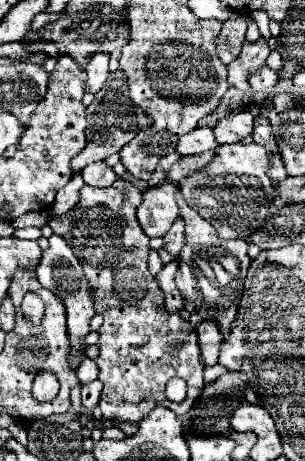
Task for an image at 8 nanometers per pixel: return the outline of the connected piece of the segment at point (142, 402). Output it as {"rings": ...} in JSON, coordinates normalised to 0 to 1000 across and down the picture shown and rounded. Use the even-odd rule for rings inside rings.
{"rings":[[[387,386],[367,403],[354,408],[308,408],[308,403],[275,403],[262,412],[262,438],[216,464],[203,469],[170,469],[164,473],[164,495],[177,508],[210,516],[249,560],[262,564],[275,581],[275,599],[302,616],[308,646],[315,646],[315,677],[341,690],[321,725],[321,755],[328,768],[315,777],[315,790],[328,798],[328,829],[341,833],[334,855],[328,855],[328,889],[341,907],[380,907],[407,915],[452,915],[472,907],[479,894],[498,889],[498,881],[531,876],[551,889],[577,894],[584,902],[603,902],[643,872],[643,863],[662,850],[669,837],[669,790],[656,785],[656,755],[649,755],[649,733],[643,720],[630,716],[623,698],[610,694],[570,694],[544,668],[538,668],[538,638],[498,594],[485,594],[485,551],[492,551],[492,516],[466,503],[452,473],[446,473],[446,451],[466,438],[466,416],[446,408],[433,395]],[[597,742],[597,764],[564,764],[570,746]],[[590,816],[616,833],[616,855],[610,863],[577,876],[557,872],[538,855],[544,833],[557,820]]]}

